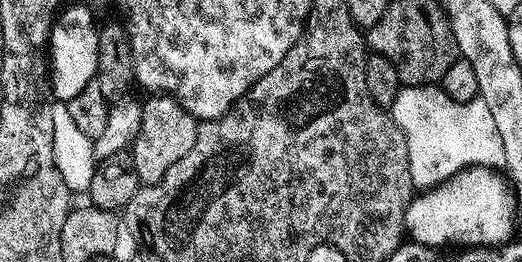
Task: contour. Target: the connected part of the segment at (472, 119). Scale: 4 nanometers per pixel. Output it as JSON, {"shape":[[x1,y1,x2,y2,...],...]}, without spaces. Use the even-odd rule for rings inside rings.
{"shape":[[403,85,389,110,395,124,405,133,409,173,416,188,434,189,465,167,490,165,499,169,504,166,505,145,488,106,480,97,463,103,449,97,439,85]]}

